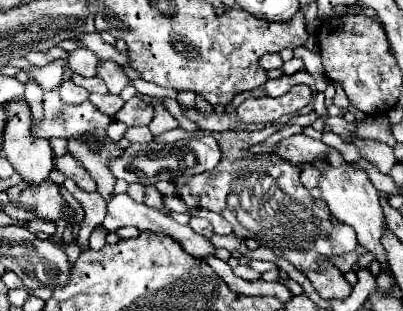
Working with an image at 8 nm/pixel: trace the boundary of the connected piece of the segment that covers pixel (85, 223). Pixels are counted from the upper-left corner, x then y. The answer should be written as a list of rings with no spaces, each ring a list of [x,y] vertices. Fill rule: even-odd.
[[[67,178],[63,182],[66,190],[82,204],[84,208],[84,220],[82,220],[82,228],[78,232],[78,238],[76,238],[76,244],[80,246],[80,250],[88,250],[88,236],[92,233],[92,228],[102,224],[102,220],[106,218],[106,206],[108,202],[98,194],[98,192],[84,192],[80,190],[76,183]]]

